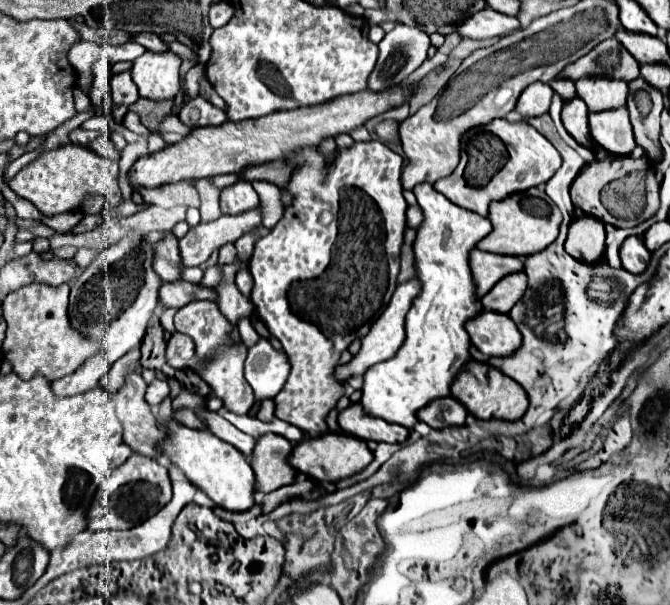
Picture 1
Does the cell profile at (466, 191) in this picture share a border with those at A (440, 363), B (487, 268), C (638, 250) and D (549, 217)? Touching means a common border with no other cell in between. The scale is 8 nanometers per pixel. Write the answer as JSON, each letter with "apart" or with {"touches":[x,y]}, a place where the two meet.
{"A":{"touches":[456,204]},"B":"apart","C":"apart","D":{"touches":[509,195]}}

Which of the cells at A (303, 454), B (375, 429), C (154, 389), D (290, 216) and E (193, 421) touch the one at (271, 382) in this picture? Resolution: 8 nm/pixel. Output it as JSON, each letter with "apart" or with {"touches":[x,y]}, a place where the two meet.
{"A":"apart","B":"apart","C":"apart","D":{"touches":[288,374]},"E":"apart"}

